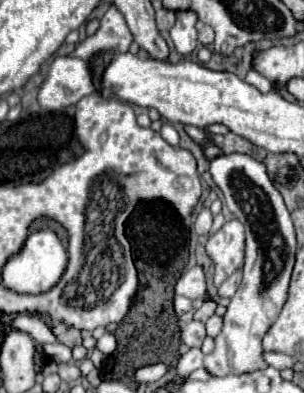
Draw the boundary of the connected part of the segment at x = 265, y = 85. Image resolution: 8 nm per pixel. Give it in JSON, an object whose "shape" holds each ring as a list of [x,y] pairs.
{"shape":[[[251,70],[251,72],[247,72],[247,76],[245,76],[245,82],[247,84],[253,84],[255,88],[259,88],[263,94],[265,92],[271,92],[271,82],[265,78],[265,76],[261,76],[259,72],[255,72],[255,70]]]}

